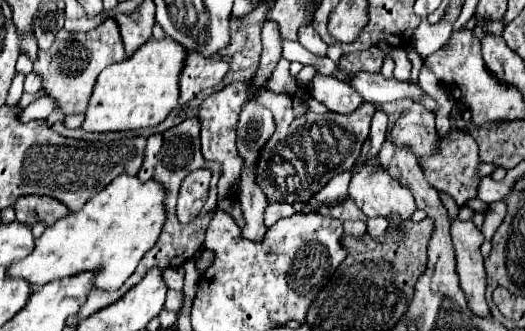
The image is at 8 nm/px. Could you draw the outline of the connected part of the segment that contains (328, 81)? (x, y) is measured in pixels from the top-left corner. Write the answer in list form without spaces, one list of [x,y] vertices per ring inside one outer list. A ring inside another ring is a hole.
[[[320,73],[314,75],[310,83],[310,93],[316,101],[324,103],[334,113],[352,113],[362,105],[362,97],[354,87],[342,83],[334,77],[324,77]]]

